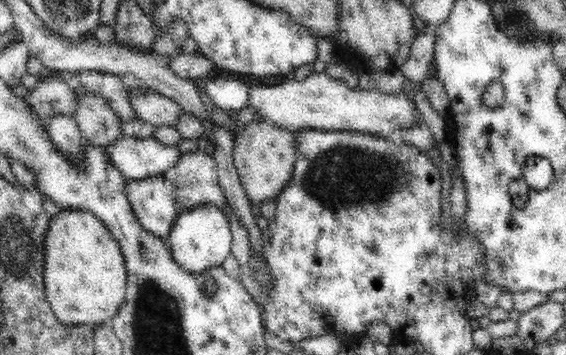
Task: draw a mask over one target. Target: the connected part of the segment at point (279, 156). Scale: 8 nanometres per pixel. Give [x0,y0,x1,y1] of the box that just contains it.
[233,121,298,204]

